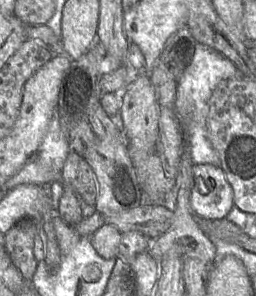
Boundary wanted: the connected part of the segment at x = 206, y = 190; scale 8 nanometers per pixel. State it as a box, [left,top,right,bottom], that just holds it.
[190,164,235,219]

